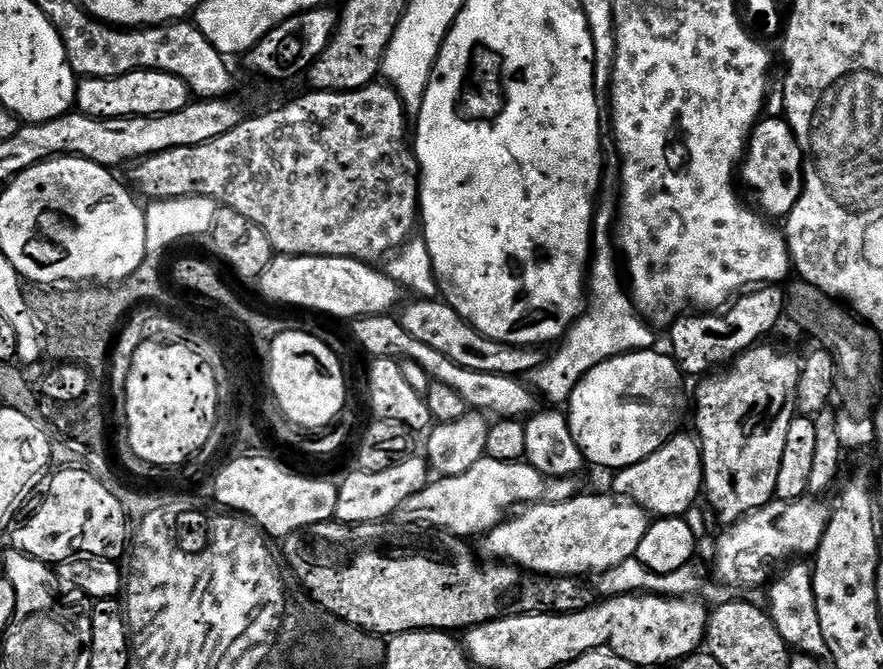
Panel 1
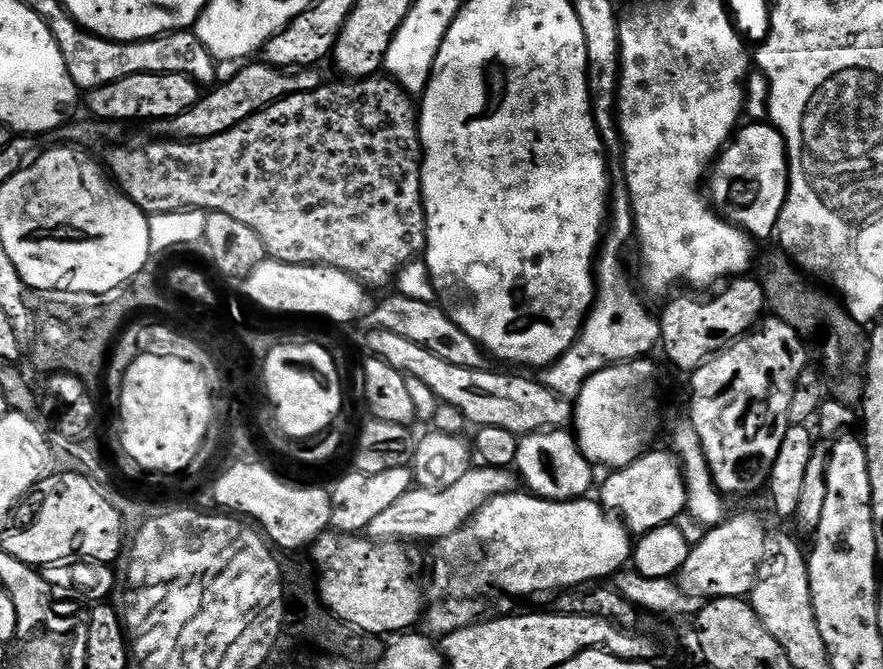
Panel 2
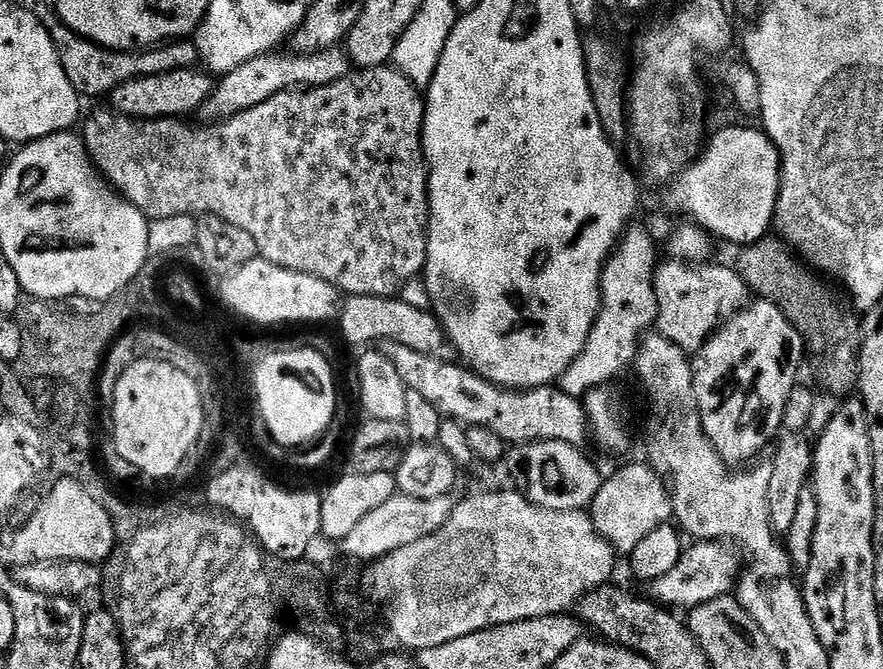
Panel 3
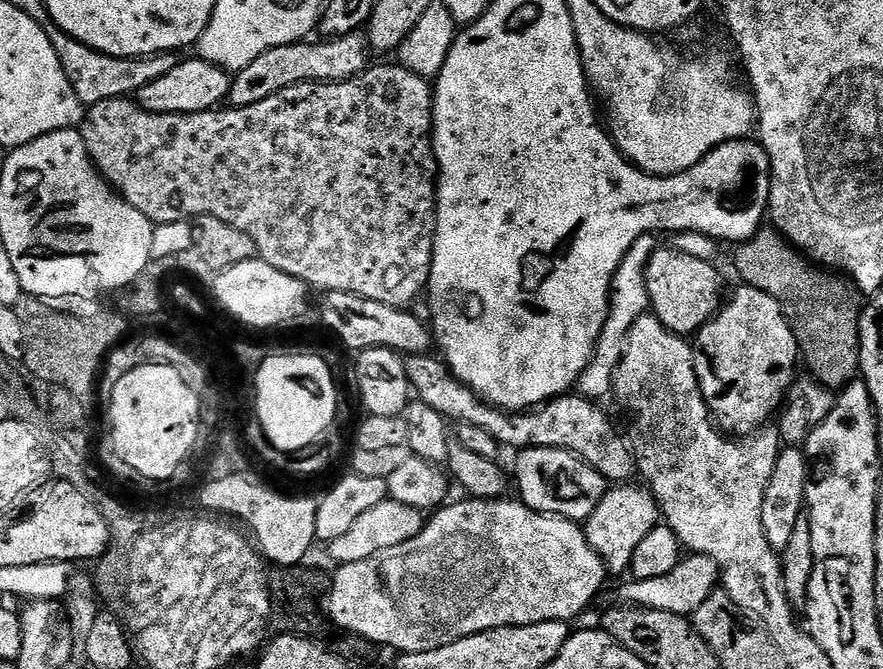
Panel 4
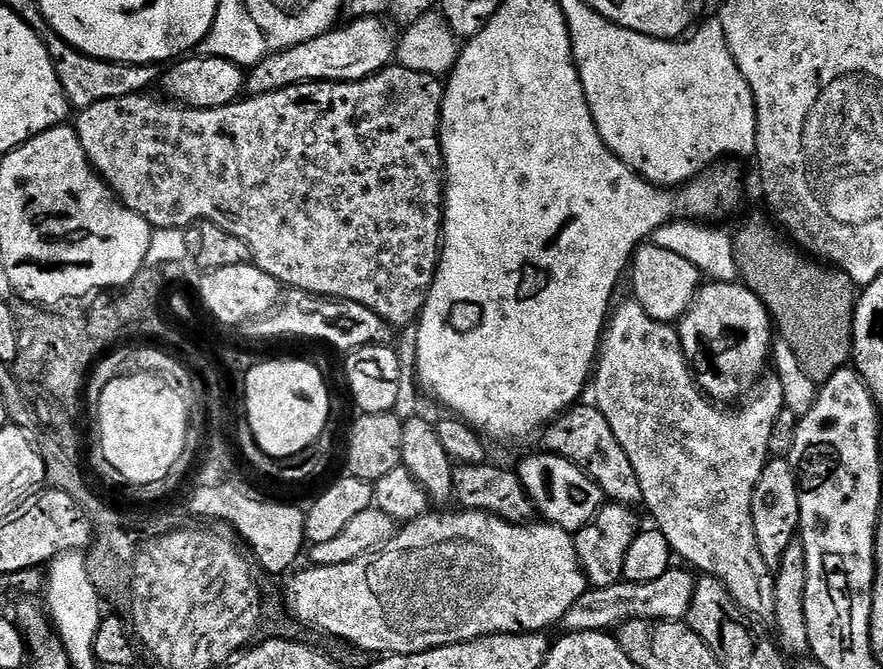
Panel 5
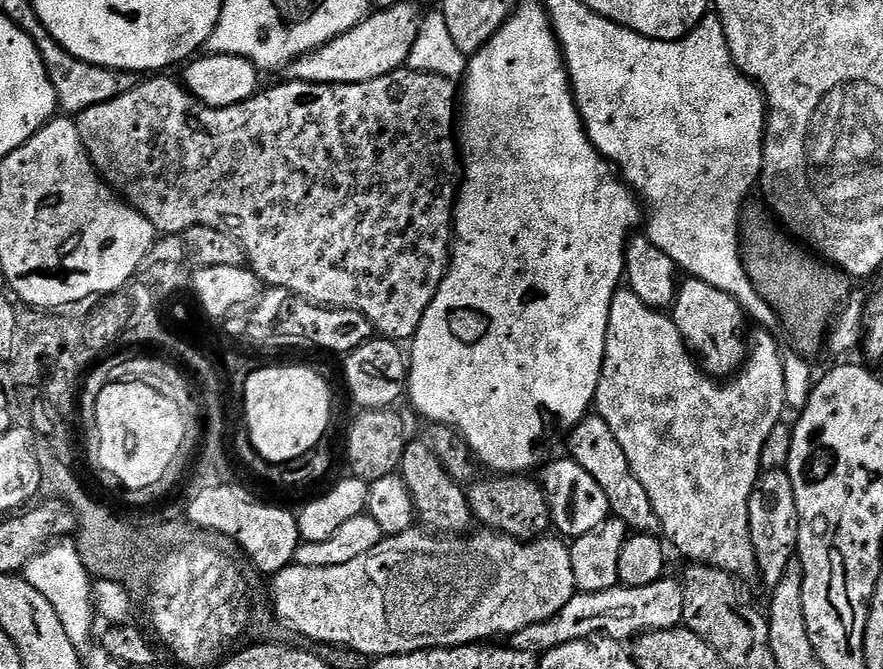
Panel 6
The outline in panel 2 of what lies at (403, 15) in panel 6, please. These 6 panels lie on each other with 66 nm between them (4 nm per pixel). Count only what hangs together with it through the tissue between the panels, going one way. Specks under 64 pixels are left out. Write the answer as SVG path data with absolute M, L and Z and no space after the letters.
M248 62L237 76L228 81L217 83L211 90L205 91L190 110L178 114L169 120L155 121L155 135L160 138L174 140L205 140L214 138L250 118L254 114L264 111L272 104L277 104L282 98L293 96L299 92L313 92L325 83L326 77L320 73L319 67L301 68L296 71L282 68L271 68L263 62Z

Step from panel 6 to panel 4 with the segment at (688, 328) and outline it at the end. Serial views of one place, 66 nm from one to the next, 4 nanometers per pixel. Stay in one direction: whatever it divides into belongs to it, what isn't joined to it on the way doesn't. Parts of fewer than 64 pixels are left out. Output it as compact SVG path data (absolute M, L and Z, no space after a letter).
M740 286L740 289L733 294L729 295L723 301L722 307L712 319L707 320L706 323L698 329L695 336L691 337L690 343L692 345L692 369L700 383L700 389L704 395L704 401L708 407L709 412L712 414L713 420L725 433L731 434L736 438L747 438L754 432L759 432L761 428L769 423L768 420L777 415L778 409L785 403L786 397L789 395L788 387L792 384L792 379L796 376L796 364L798 368L798 361L801 359L800 347L794 338L794 330L788 324L788 319L784 316L784 311L780 308L780 304L768 292L763 292L757 288L750 288L747 286Z

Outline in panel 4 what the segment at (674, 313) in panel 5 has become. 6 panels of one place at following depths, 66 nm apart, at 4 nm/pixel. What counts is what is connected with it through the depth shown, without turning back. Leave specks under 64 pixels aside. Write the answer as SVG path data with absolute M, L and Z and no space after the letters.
M674 246L657 247L646 266L646 282L651 315L656 316L668 332L691 338L707 320L720 311L725 295L724 280L716 266L710 260L690 258L690 254L682 254Z

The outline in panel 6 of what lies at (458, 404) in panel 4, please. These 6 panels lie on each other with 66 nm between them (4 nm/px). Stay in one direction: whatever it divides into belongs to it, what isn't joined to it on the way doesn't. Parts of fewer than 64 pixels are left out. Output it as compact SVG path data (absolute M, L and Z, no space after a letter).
M595 414L585 416L584 420L578 422L578 426L572 429L567 440L567 455L570 459L578 462L578 466L582 466L582 470L586 470L586 474L590 474L590 478L594 478L594 482L598 482L598 486L602 486L602 490L606 490L606 502L608 503L609 513L615 519L622 521L633 533L659 533L660 523L658 522L658 514L654 514L654 506L650 506L650 498L646 495L646 490L642 490L642 482L638 482L638 478L630 470L630 462L626 462L626 450L622 450L622 445L618 442L618 438L614 438L610 426L606 426L603 418Z

